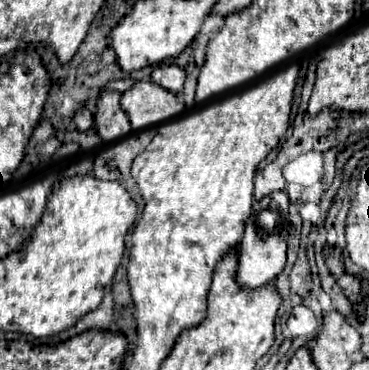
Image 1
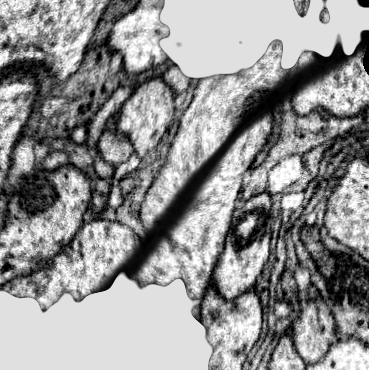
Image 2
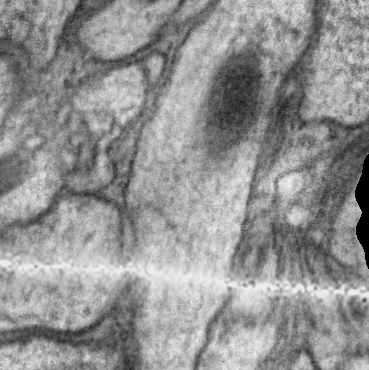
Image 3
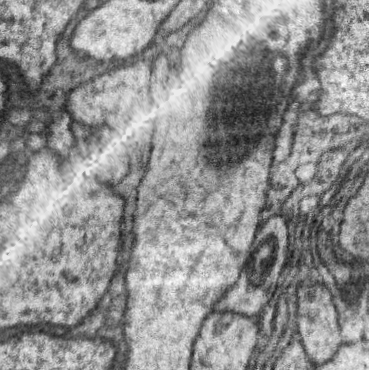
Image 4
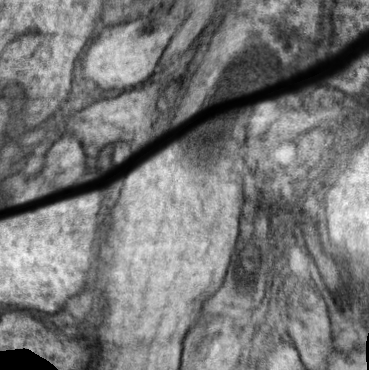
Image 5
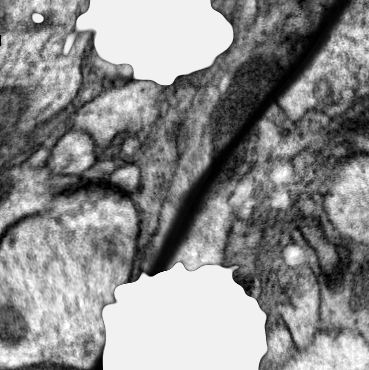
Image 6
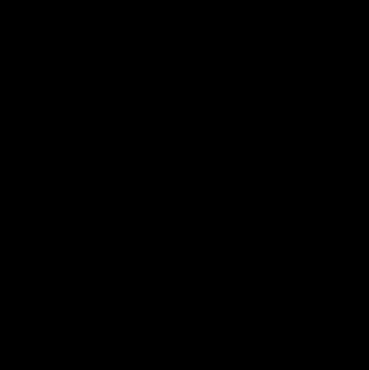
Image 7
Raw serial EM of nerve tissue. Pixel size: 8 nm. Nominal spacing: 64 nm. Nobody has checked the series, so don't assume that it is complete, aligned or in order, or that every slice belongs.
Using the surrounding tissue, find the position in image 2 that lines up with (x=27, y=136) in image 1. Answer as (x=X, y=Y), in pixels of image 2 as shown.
(x=19, y=136)

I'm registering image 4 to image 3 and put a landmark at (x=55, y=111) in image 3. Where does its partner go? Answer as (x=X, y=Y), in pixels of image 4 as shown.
(x=60, y=111)

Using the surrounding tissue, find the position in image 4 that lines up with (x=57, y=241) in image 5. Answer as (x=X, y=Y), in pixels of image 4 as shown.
(x=81, y=247)

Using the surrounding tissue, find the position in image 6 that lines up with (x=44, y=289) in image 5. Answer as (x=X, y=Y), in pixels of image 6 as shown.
(x=88, y=345)

